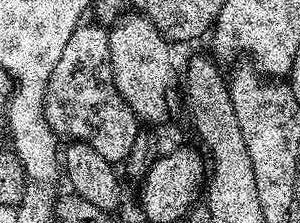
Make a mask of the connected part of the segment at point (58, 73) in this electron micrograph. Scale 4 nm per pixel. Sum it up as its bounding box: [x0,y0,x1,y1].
[45,24,139,164]

